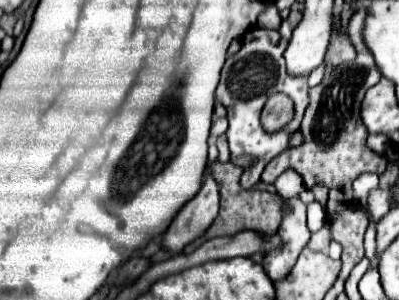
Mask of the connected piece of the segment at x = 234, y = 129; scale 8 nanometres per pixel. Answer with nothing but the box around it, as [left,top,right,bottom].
[217,27,309,189]

